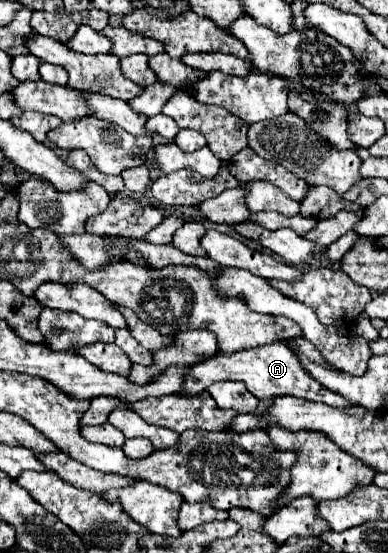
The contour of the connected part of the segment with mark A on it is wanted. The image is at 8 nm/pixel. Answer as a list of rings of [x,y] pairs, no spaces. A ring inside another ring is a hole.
[[[276,341],[272,345],[264,345],[264,347],[238,351],[232,355],[216,355],[204,363],[192,365],[186,379],[184,379],[182,391],[178,395],[198,395],[208,385],[212,385],[216,381],[242,381],[248,387],[248,391],[258,399],[274,399],[274,397],[282,397],[282,395],[294,395],[294,397],[310,399],[310,401],[322,401],[332,407],[350,407],[352,405],[346,399],[342,399],[338,393],[334,393],[334,391],[322,387],[318,381],[314,381],[302,369],[302,365],[298,363],[298,357],[290,351],[290,347],[286,347],[286,343],[282,343],[282,341]]]

